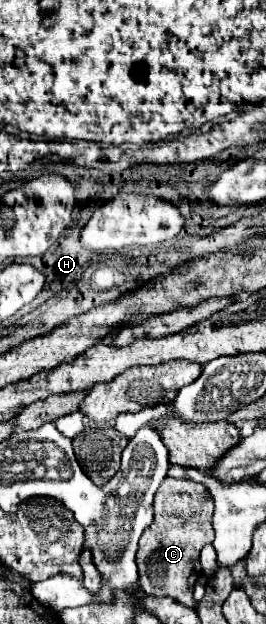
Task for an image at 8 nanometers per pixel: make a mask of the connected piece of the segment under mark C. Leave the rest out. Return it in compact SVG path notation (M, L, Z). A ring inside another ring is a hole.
M163 479L155 493L155 519L143 531L137 549L139 585L145 595L171 597L187 607L195 607L193 587L201 575L199 553L215 537L211 515L213 499L205 499L205 485L191 479Z

